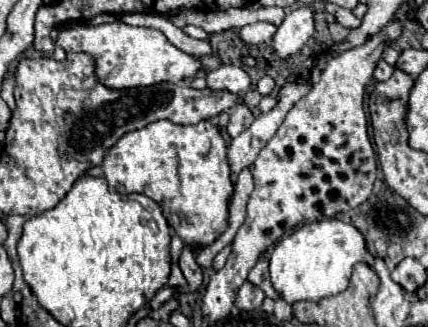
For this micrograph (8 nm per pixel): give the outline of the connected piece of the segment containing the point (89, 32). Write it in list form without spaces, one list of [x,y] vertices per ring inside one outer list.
[[[121,20],[113,24],[99,24],[89,26],[81,24],[75,28],[65,28],[57,36],[57,46],[65,52],[85,52],[95,62],[95,76],[97,80],[111,88],[139,88],[139,86],[153,86],[159,82],[181,82],[185,78],[193,78],[199,72],[199,60],[177,50],[159,30],[153,28],[135,28]]]

